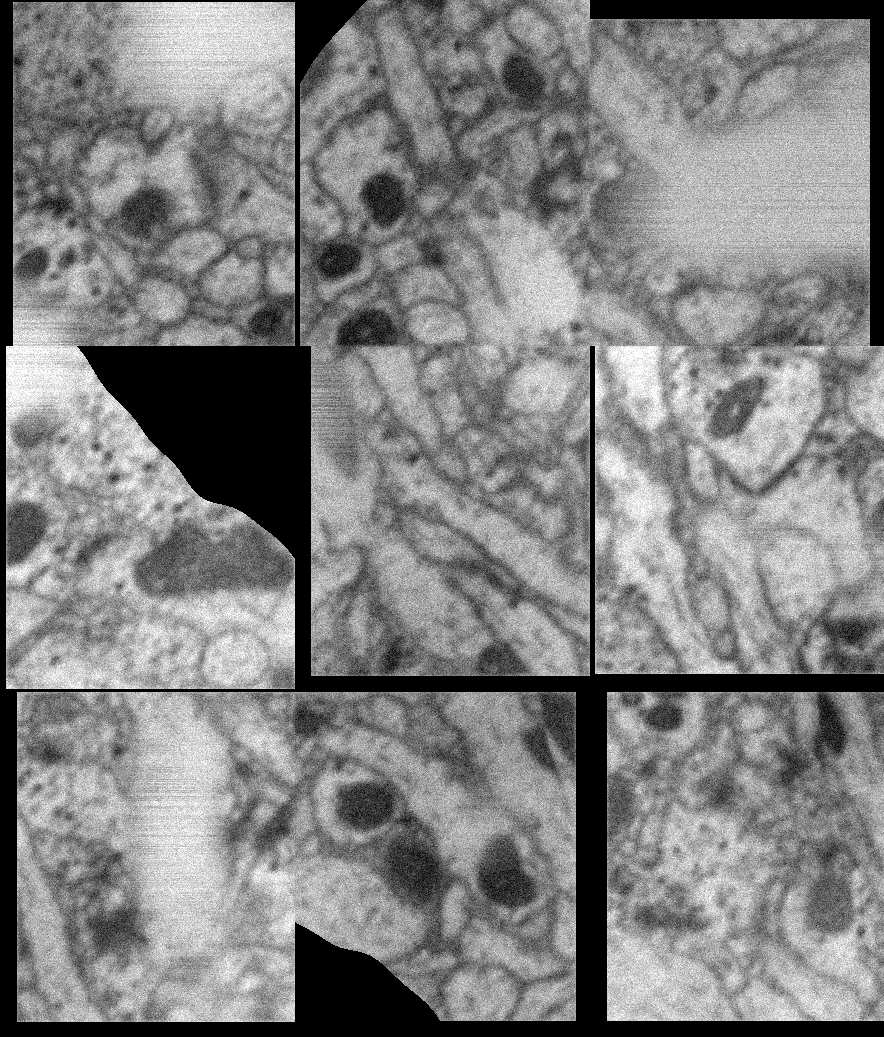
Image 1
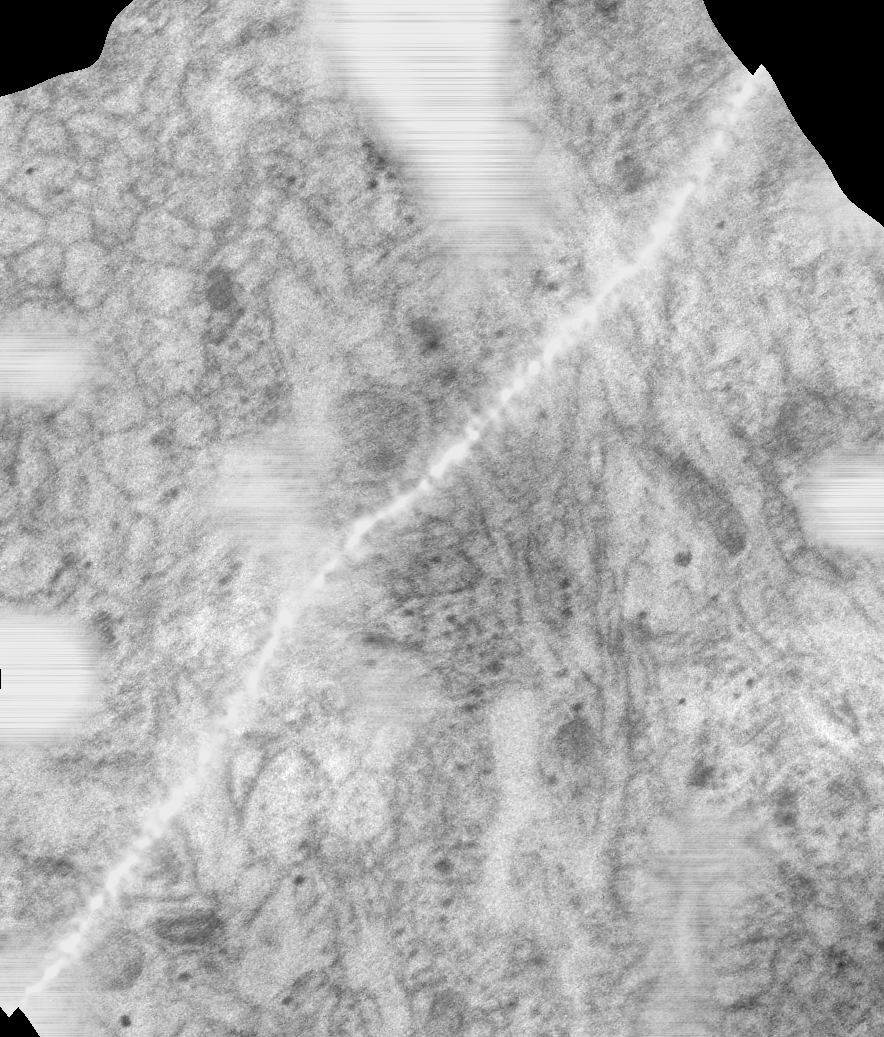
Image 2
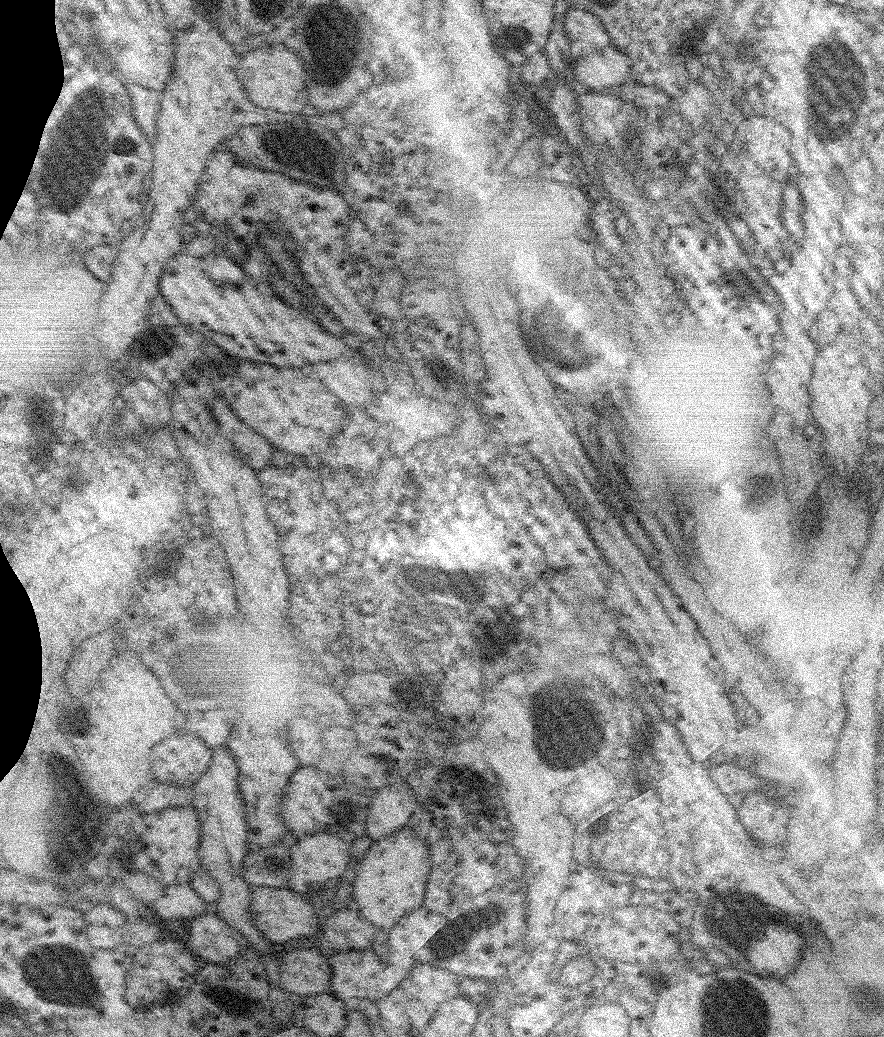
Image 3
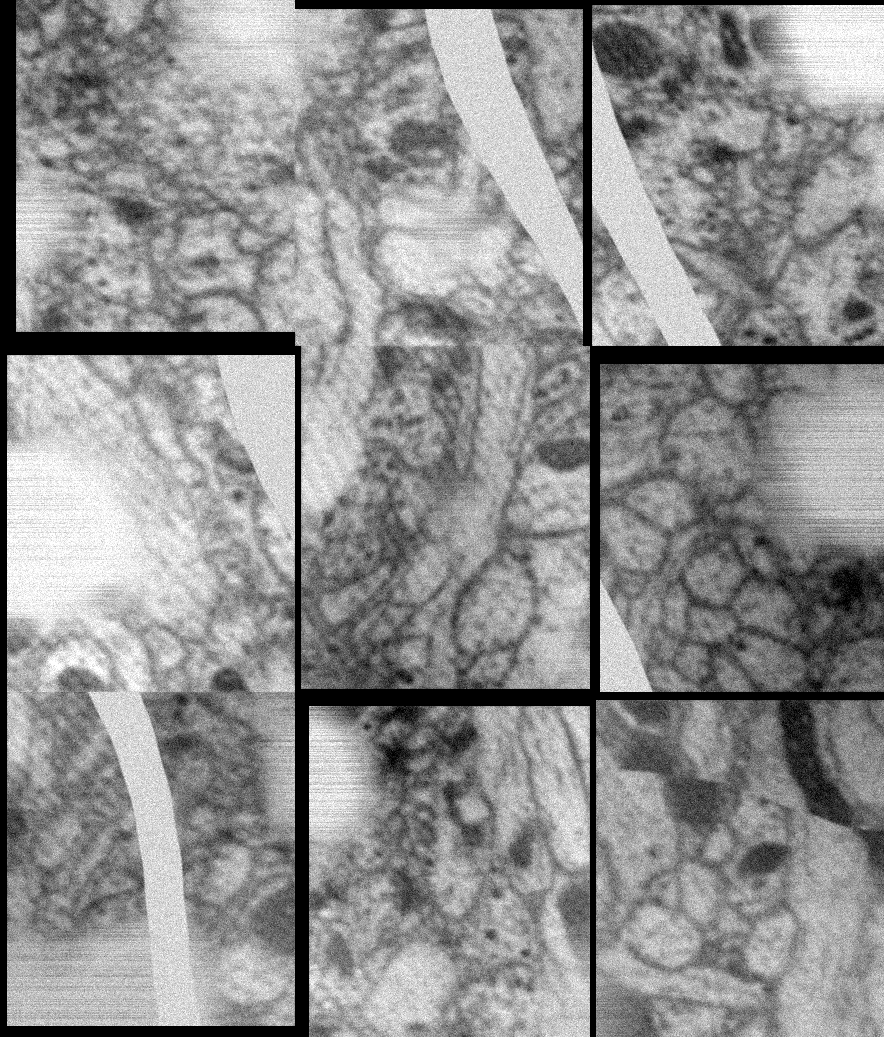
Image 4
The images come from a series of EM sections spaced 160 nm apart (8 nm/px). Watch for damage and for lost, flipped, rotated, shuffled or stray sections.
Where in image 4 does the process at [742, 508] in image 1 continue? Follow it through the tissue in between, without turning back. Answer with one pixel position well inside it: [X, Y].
[562, 569]

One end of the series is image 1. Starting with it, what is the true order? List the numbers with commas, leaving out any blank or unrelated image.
1, 4, 2, 3

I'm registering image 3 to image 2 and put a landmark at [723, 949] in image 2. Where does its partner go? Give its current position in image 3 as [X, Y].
[601, 112]

